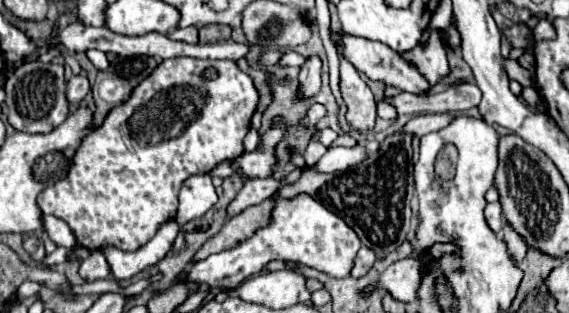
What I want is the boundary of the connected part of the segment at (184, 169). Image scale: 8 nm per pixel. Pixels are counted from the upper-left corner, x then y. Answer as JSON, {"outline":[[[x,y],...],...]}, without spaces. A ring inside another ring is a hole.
{"outline":[[[170,58],[170,60],[162,60],[156,70],[144,78],[134,90],[132,90],[132,96],[128,102],[112,108],[106,116],[106,120],[102,122],[100,128],[92,130],[84,140],[82,144],[78,146],[76,154],[72,156],[72,162],[70,162],[70,168],[68,168],[68,174],[58,180],[56,184],[52,184],[50,188],[46,188],[40,196],[38,196],[38,206],[44,214],[52,214],[60,220],[64,220],[70,230],[74,232],[76,236],[76,244],[82,246],[82,248],[88,248],[88,250],[104,250],[108,246],[116,246],[120,250],[126,250],[126,252],[134,252],[138,248],[142,248],[146,242],[152,240],[152,236],[158,232],[158,228],[172,220],[176,216],[176,208],[178,208],[178,192],[180,192],[180,186],[182,182],[192,176],[192,174],[208,174],[212,172],[220,162],[224,160],[232,160],[236,156],[240,156],[244,152],[244,146],[242,146],[242,140],[250,128],[250,118],[256,110],[256,104],[258,104],[258,92],[252,84],[252,78],[248,74],[244,74],[242,70],[238,70],[236,62],[234,60],[194,60],[194,58]],[[208,66],[214,66],[218,70],[218,78],[216,80],[202,80],[202,70],[208,68]]]}

